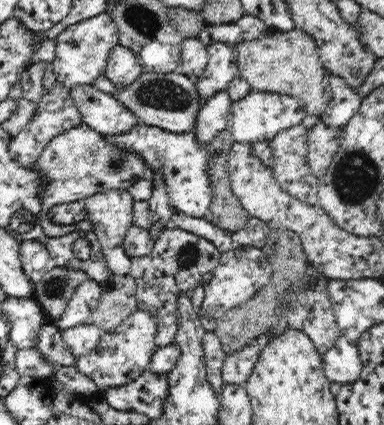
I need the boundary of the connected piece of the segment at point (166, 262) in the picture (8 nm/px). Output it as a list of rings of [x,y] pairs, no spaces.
[[[178,227],[164,228],[153,244],[152,252],[131,257],[131,276],[136,283],[137,306],[159,318],[155,343],[158,347],[175,342],[179,325],[178,297],[192,296],[193,290],[203,284],[202,276],[213,272],[220,260],[220,251],[207,238]]]

